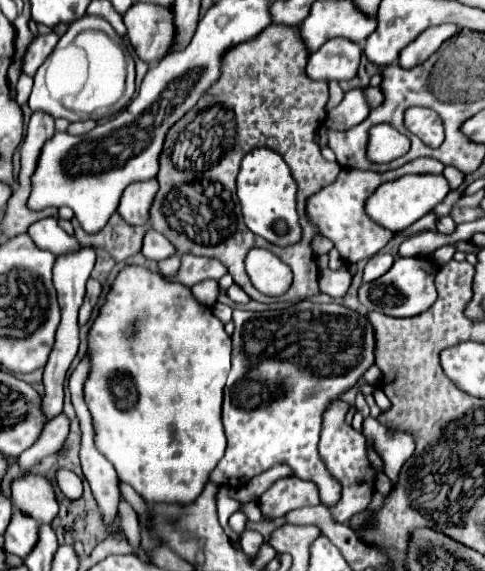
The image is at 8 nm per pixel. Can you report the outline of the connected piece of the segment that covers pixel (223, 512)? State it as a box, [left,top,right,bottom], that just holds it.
[216,486,242,545]

